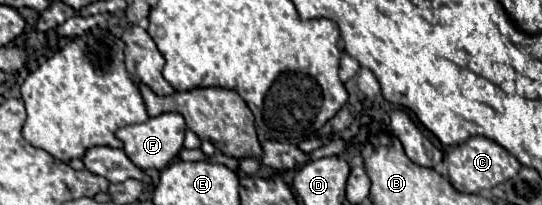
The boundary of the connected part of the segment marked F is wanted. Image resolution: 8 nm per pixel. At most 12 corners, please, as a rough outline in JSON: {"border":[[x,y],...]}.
{"border":[[177,112],[119,128],[123,152],[141,168],[165,168],[183,148]]}

